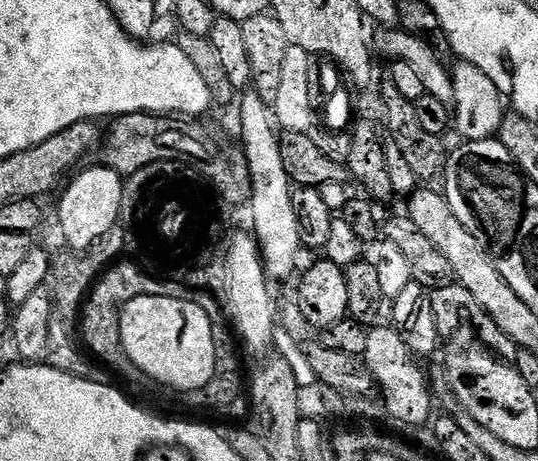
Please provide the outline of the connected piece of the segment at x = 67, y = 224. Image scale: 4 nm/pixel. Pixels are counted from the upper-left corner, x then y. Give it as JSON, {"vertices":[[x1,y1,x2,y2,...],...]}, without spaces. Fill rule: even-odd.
{"vertices":[[94,164,67,186,60,191,62,194,61,203,57,206,57,218,61,221,61,234,65,237,66,247,69,250,82,250,95,244,95,240,99,240,103,232,118,225,120,218,117,217,120,216,121,206,125,202,125,183,122,175,106,166]]}

